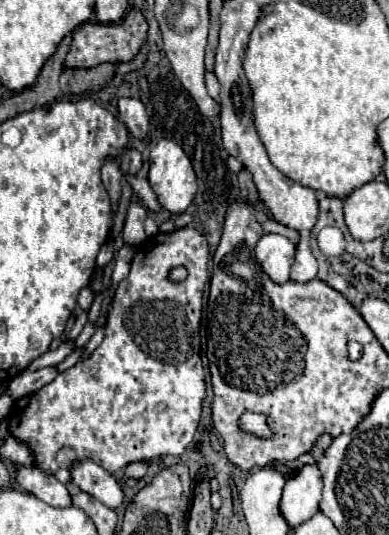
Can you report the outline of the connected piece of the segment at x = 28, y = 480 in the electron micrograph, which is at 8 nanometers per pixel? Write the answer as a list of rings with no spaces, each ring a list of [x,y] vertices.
[[[25,466],[17,470],[17,482],[43,502],[51,504],[53,508],[67,508],[71,506],[71,494],[65,484],[61,484],[55,476],[43,474],[33,466]]]

